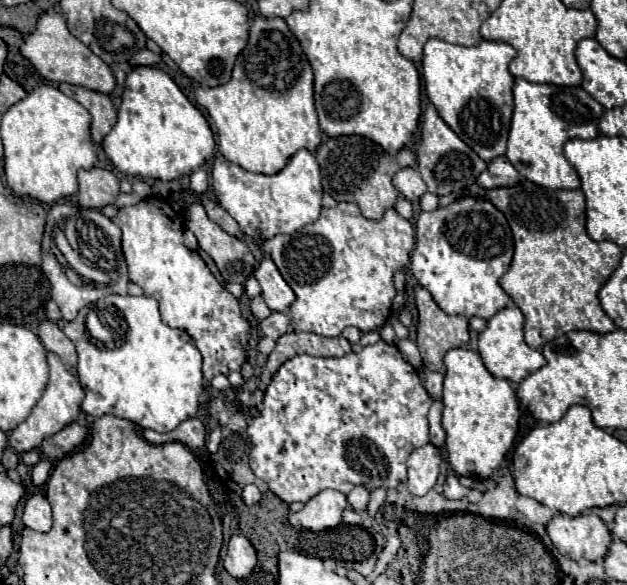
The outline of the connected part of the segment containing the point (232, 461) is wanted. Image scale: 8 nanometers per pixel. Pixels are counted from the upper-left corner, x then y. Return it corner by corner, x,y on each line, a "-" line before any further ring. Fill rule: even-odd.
212,400
210,414
222,426
220,450
212,454
210,460
220,464
238,486
256,484
262,492
268,492
268,484
256,478
248,466
248,442
246,442
244,416
240,412
230,412
222,400

